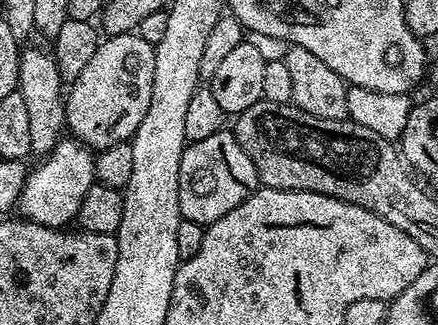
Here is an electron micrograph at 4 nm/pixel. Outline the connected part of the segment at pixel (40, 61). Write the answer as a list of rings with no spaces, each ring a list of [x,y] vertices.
[[[34,45],[31,49],[21,50],[18,58],[17,92],[24,95],[24,104],[28,107],[28,143],[31,154],[38,159],[47,157],[58,146],[66,129],[64,82],[60,67],[56,67],[56,59],[49,48],[41,49]]]

